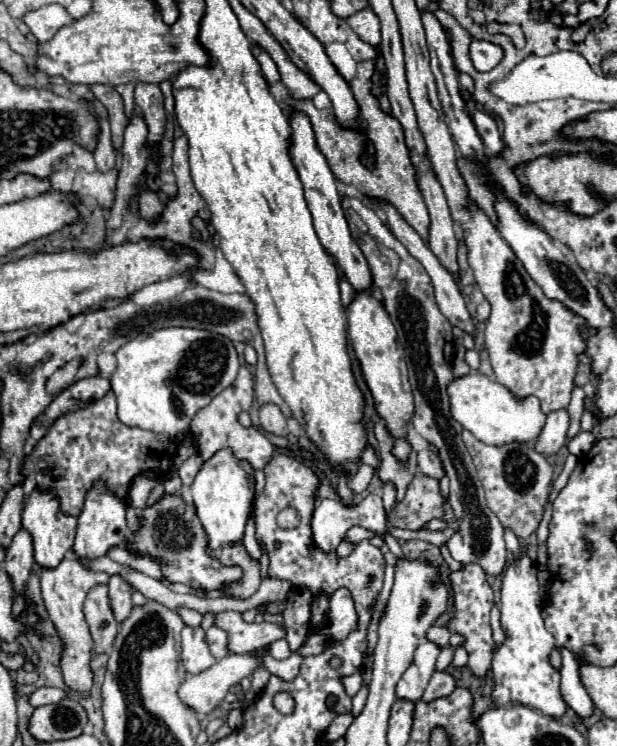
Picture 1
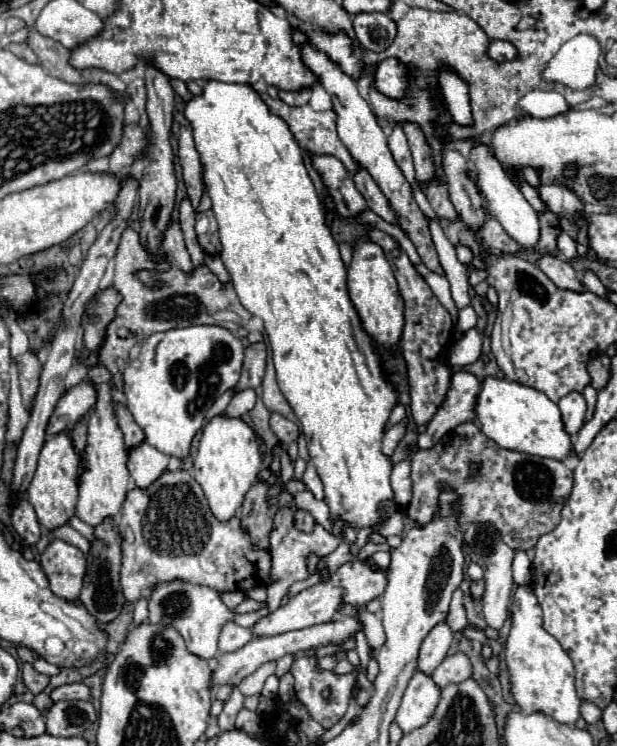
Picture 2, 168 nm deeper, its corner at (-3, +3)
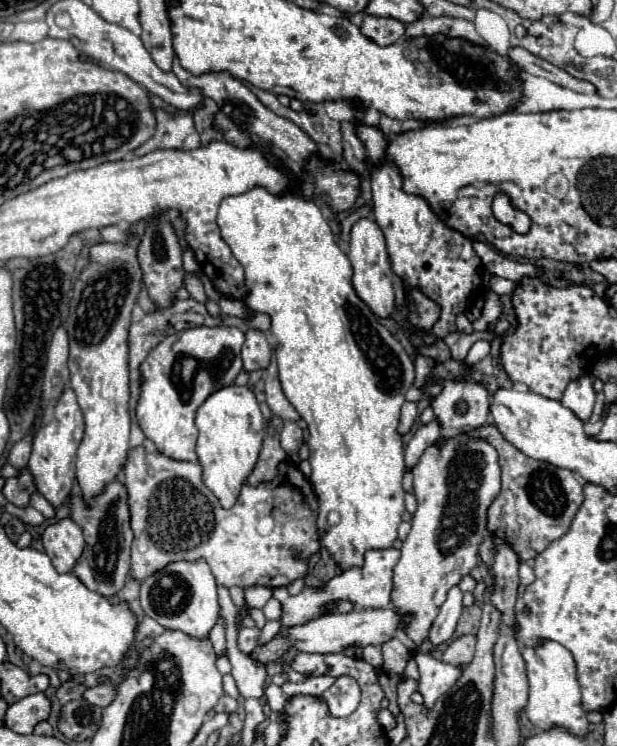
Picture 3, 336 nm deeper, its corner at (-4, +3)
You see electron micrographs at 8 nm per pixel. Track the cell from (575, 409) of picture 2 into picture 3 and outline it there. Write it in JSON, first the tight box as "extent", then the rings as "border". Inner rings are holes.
{"extent":[562,375,594,421],"border":[[[584,375],[576,381],[572,381],[562,397],[562,405],[568,407],[580,421],[588,421],[594,407],[594,389],[592,389],[592,377]]]}

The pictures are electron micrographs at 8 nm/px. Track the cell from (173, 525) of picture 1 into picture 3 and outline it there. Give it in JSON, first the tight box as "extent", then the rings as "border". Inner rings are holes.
{"extent":[122,447,320,587],"border":[[[138,447],[130,453],[128,463],[122,469],[122,483],[128,491],[130,507],[130,527],[134,531],[132,541],[132,565],[130,575],[136,581],[158,573],[170,563],[176,561],[198,561],[204,559],[216,577],[218,585],[230,587],[286,587],[294,579],[304,577],[308,571],[308,557],[320,549],[318,543],[318,501],[312,491],[310,481],[300,473],[300,469],[288,461],[278,465],[278,477],[268,485],[248,487],[240,491],[240,497],[232,509],[222,509],[214,493],[202,483],[202,473],[198,463],[176,461],[160,453],[146,453],[144,447]],[[292,553],[298,553],[300,559],[294,559]]]}

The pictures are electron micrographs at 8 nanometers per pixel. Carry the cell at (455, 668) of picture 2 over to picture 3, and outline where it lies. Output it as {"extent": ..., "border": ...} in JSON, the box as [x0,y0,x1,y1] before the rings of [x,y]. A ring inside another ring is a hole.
{"extent":[442,635,476,667],"border":[[[474,635],[458,637],[446,647],[446,651],[442,655],[442,661],[448,663],[448,665],[466,667],[474,657],[474,645],[476,645],[476,637]]]}

